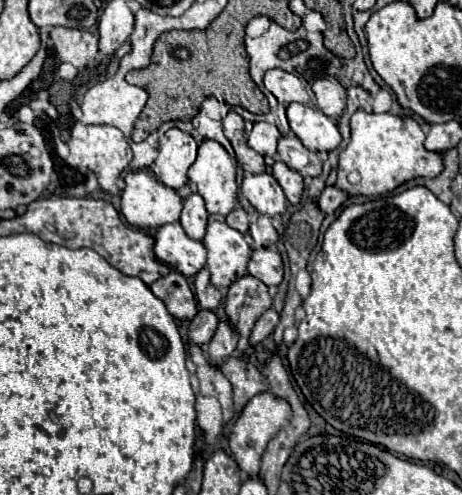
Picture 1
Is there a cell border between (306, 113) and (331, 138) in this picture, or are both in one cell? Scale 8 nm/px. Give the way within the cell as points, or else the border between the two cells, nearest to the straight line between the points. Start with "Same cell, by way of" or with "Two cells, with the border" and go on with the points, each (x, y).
Same cell, by way of (314, 130)

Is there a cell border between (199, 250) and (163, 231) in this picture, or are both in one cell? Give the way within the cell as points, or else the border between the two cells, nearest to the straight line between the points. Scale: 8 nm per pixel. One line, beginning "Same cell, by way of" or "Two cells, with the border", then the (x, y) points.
Same cell, by way of (176, 234)

